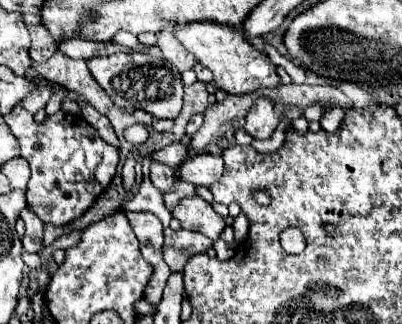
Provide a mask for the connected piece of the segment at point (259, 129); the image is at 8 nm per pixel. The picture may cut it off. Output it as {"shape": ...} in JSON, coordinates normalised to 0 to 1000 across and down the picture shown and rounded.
{"shape":[[[639,299],[609,373],[609,404],[619,417],[634,429],[669,429],[694,380],[694,361],[684,355],[684,318],[669,299]]]}

